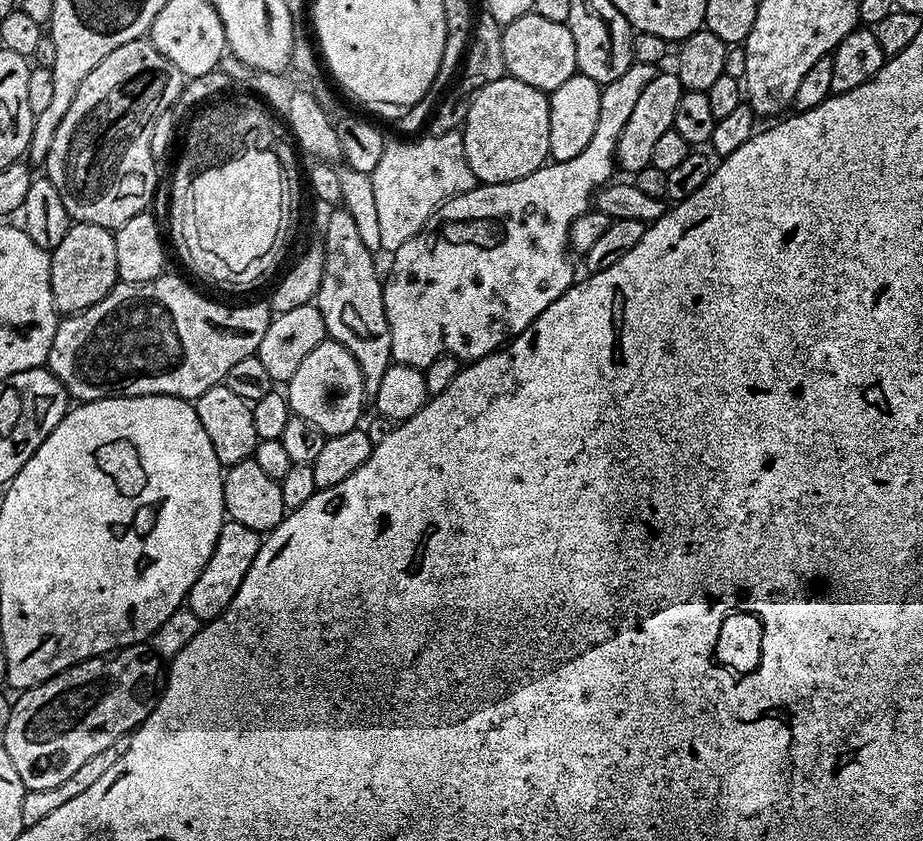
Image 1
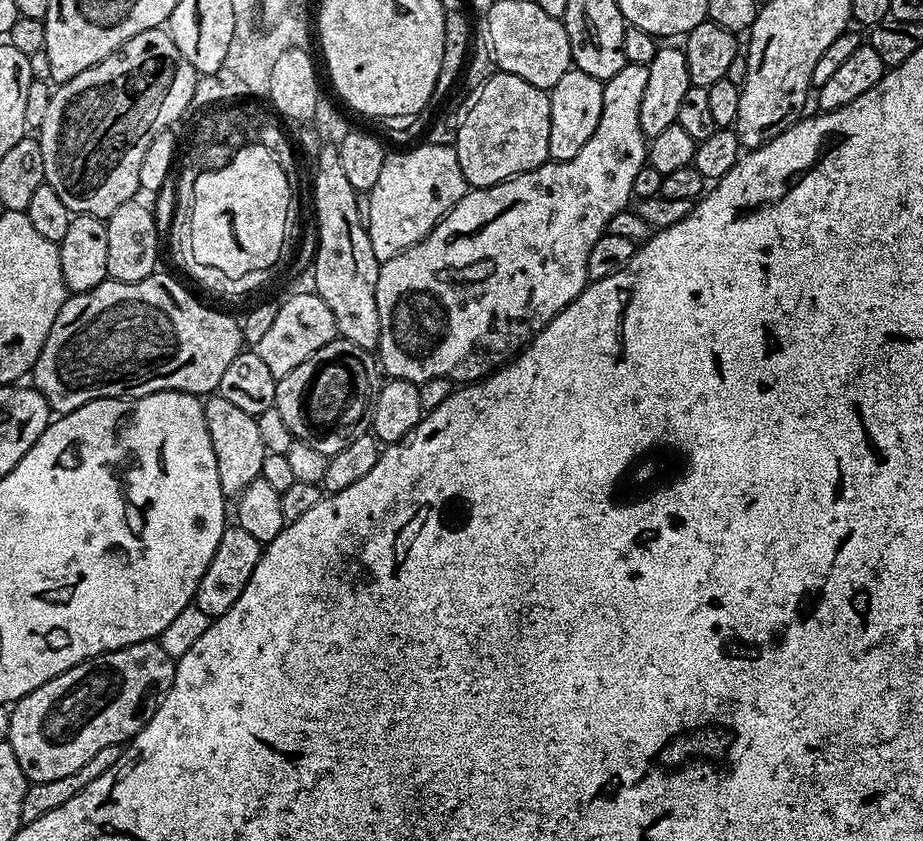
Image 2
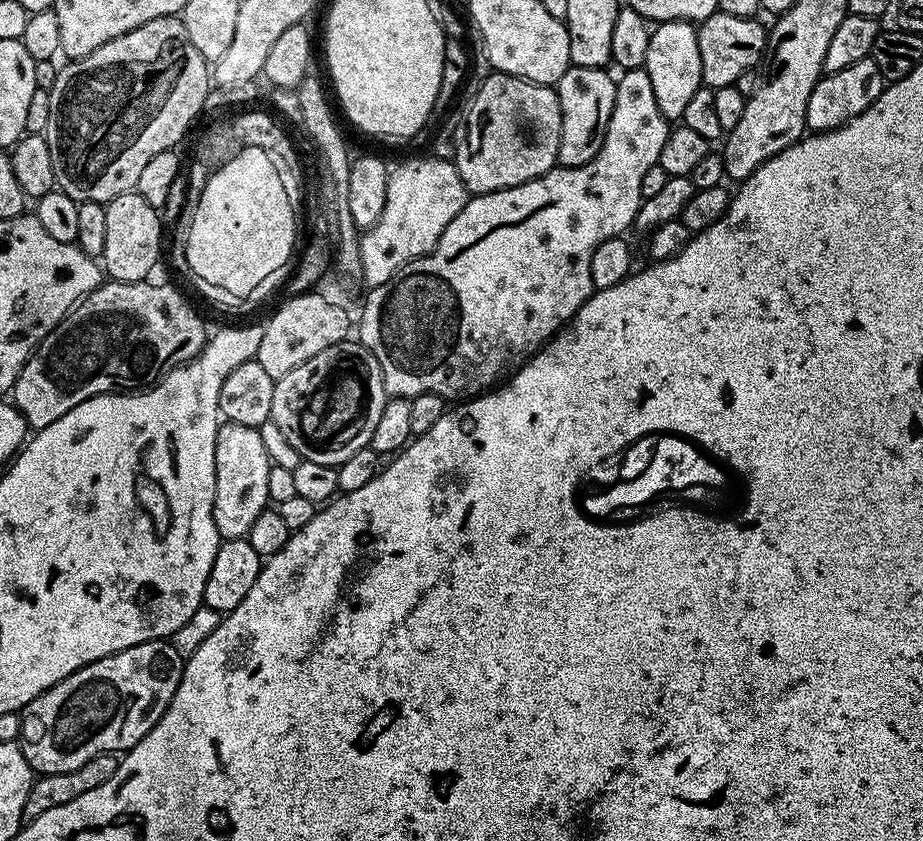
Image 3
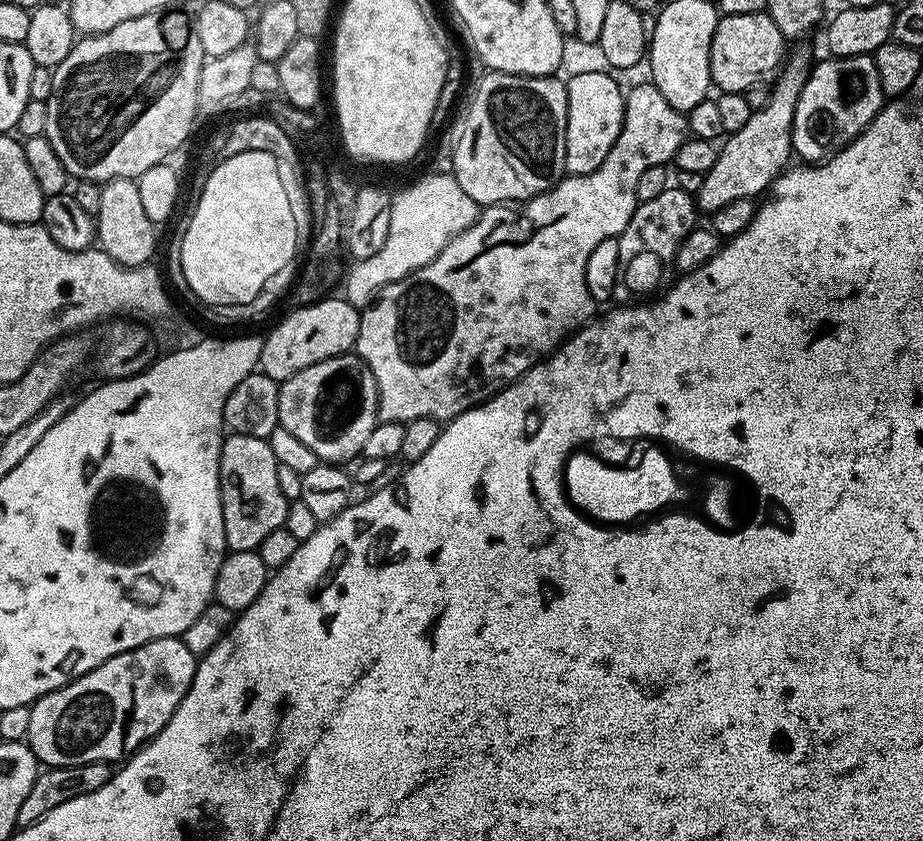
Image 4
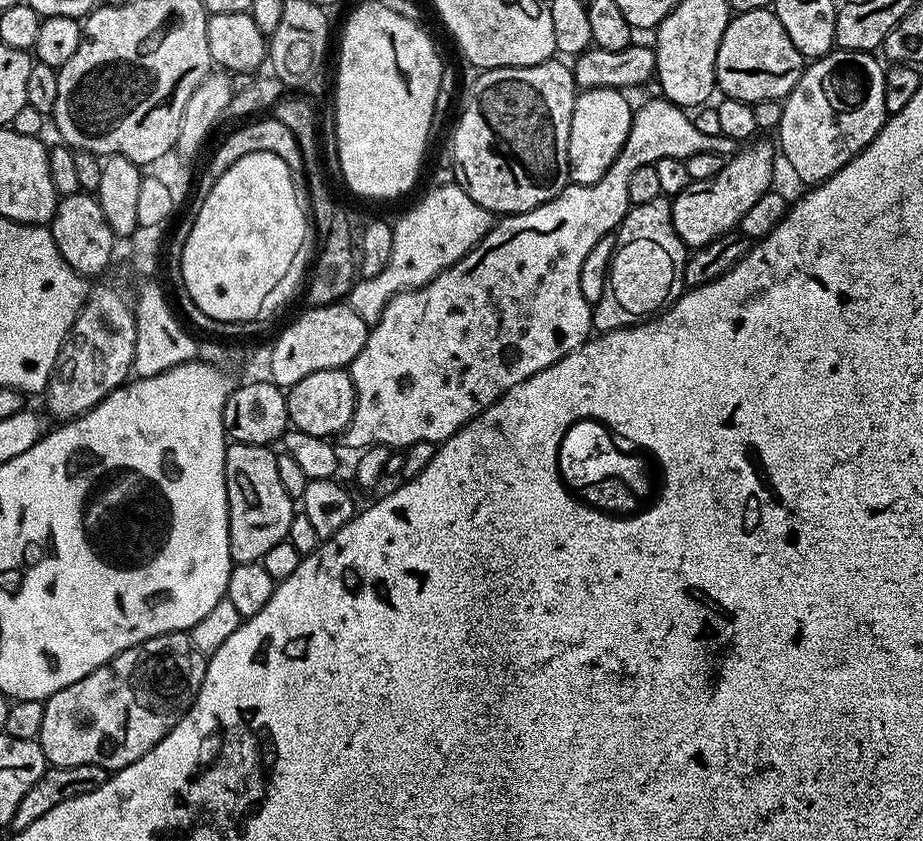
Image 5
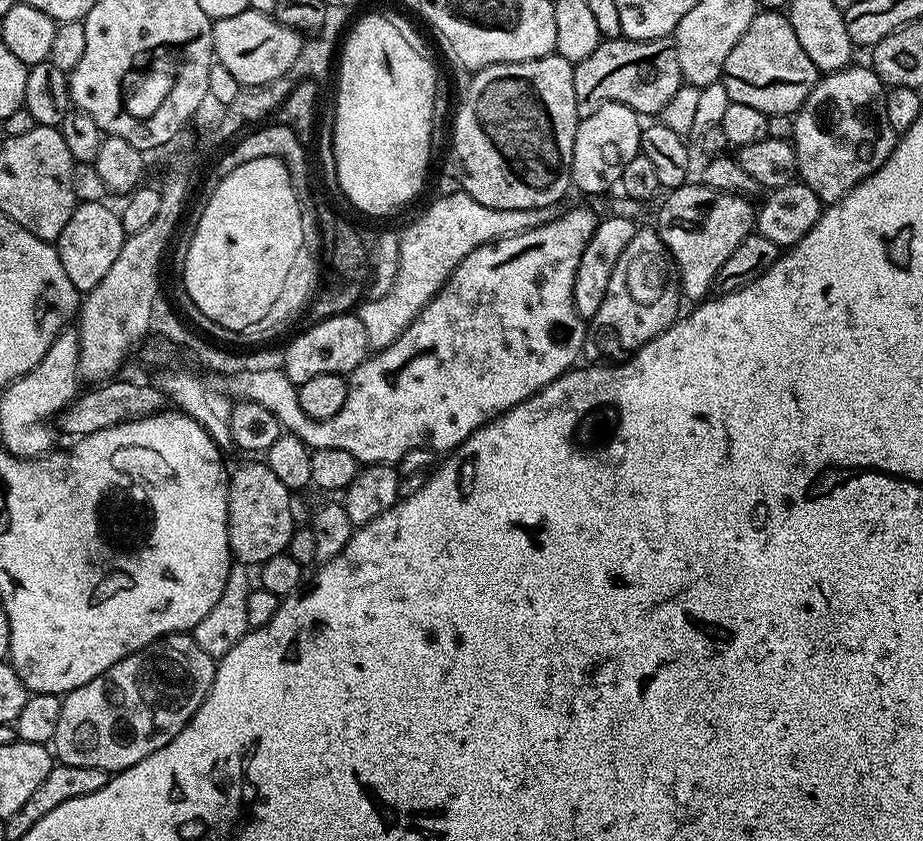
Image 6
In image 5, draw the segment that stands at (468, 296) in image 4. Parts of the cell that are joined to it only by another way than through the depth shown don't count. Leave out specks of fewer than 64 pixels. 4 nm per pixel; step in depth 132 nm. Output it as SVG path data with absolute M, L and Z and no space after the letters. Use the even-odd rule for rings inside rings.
M657 98L657 100L646 101L641 108L637 107L632 114L630 134L626 134L626 142L622 146L618 158L614 158L610 170L606 170L606 174L602 174L602 178L598 178L598 182L593 184L569 183L568 187L562 189L557 196L550 198L550 202L529 212L517 212L497 219L491 230L461 260L454 262L454 266L450 266L442 274L438 274L426 286L412 288L409 292L400 292L394 298L390 298L386 310L382 310L379 322L371 325L362 350L354 357L350 365L352 381L356 387L356 405L354 406L354 418L348 423L347 430L342 433L342 441L344 440L345 446L356 448L355 450L373 448L379 444L389 450L407 450L411 444L418 442L439 446L455 432L459 432L464 425L475 420L481 412L485 412L495 400L499 400L502 394L506 394L522 381L529 380L534 374L554 366L554 362L558 362L575 348L583 346L584 341L589 339L590 333L593 331L593 305L589 304L582 294L582 262L586 262L586 254L590 254L590 250L594 250L594 246L598 246L598 242L602 242L602 238L613 235L620 227L620 223L624 221L624 215L627 214L630 207L631 176L640 167L656 164L662 158L689 160L694 154L710 152L730 156L737 151L737 148L737 141L726 135L700 133L695 119L685 109L679 108L677 104L672 104L669 100Z

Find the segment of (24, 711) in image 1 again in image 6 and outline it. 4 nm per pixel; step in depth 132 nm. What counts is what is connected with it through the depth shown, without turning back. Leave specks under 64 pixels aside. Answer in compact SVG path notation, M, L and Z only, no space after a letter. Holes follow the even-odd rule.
M173 634L167 638L157 640L154 644L147 644L145 648L140 648L136 652L130 653L130 655L119 660L114 666L110 666L102 674L98 674L98 678L94 678L90 682L78 686L73 692L67 693L61 699L58 726L54 730L54 738L51 742L55 759L61 764L69 764L70 766L94 766L95 768L101 768L103 772L109 774L123 772L124 769L142 762L150 754L162 750L162 746L169 744L188 725L193 714L200 708L200 704L207 698L215 673L216 664L214 663L213 656L206 654L206 650L202 650L202 646L198 646L198 642L194 642L191 635L188 634Z

